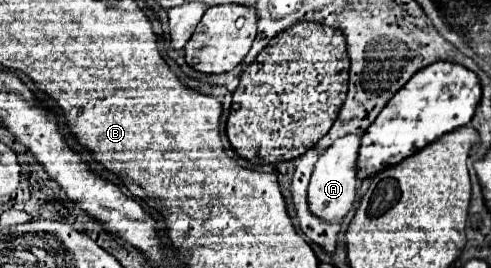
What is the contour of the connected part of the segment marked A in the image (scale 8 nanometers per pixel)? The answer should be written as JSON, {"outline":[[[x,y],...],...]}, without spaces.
{"outline":[[[343,136],[333,146],[329,146],[317,160],[315,170],[311,174],[309,182],[309,210],[313,216],[325,220],[325,222],[339,222],[343,220],[349,210],[353,208],[355,196],[357,196],[357,178],[355,178],[355,162],[357,162],[357,148],[359,148],[361,136]]]}

